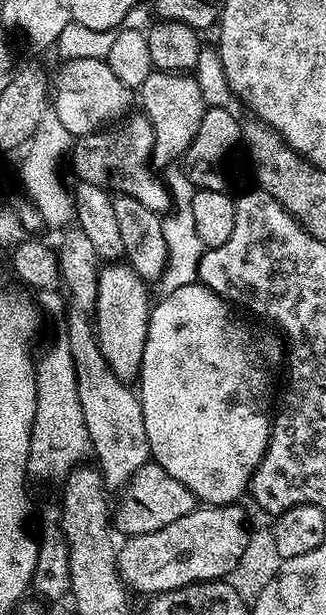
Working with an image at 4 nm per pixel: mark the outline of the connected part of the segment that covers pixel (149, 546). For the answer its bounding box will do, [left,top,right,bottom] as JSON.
[116,503,249,594]

